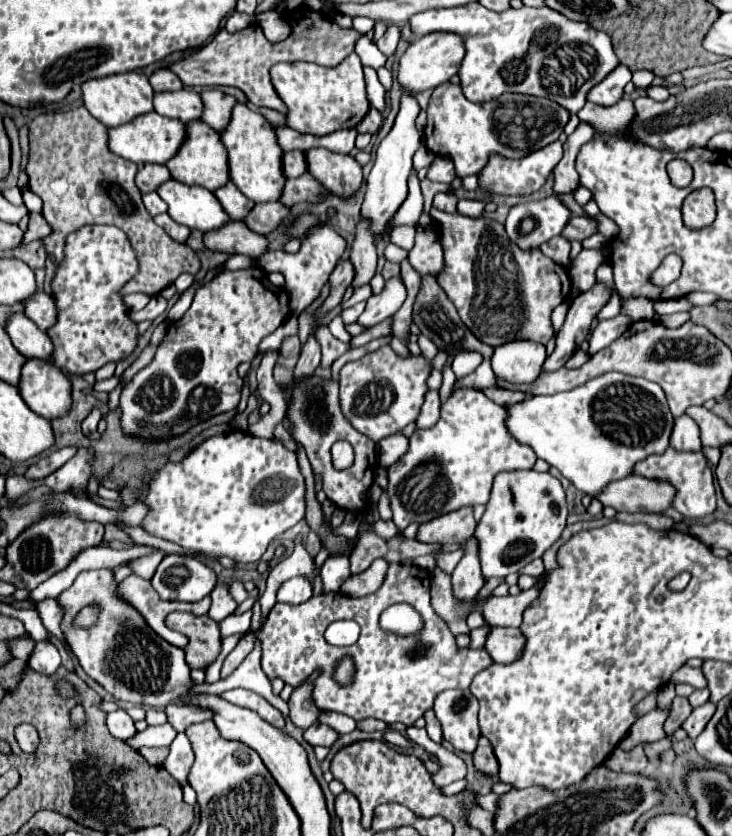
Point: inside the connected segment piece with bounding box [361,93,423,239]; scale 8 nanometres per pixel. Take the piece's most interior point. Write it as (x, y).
(387, 183)

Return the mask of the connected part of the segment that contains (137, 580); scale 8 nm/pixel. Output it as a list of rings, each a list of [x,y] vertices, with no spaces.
[[[137,575],[127,577],[119,585],[119,593],[121,593],[121,597],[125,597],[125,601],[129,601],[145,617],[145,621],[149,623],[149,627],[157,635],[161,635],[165,641],[169,641],[175,647],[185,647],[187,645],[187,637],[177,633],[177,631],[171,631],[165,625],[167,615],[171,611],[189,611],[193,615],[207,615],[209,605],[211,605],[211,597],[203,597],[197,603],[163,601],[163,599],[159,599],[157,591],[153,591],[151,583],[141,579],[141,577],[137,577]]]

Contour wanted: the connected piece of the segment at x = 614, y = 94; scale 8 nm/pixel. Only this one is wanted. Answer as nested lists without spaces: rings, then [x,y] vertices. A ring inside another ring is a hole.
[[[619,65],[601,85],[595,85],[593,91],[589,91],[589,101],[601,107],[611,107],[621,101],[623,97],[623,87],[631,81],[631,71],[625,69],[625,65]]]

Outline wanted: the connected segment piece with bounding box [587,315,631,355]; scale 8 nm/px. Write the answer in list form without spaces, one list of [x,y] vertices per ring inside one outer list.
[[[613,317],[613,319],[607,319],[607,321],[599,321],[595,331],[591,333],[591,339],[589,339],[589,349],[587,349],[587,355],[595,355],[599,349],[611,345],[617,337],[623,335],[625,327],[629,327],[629,317]]]

